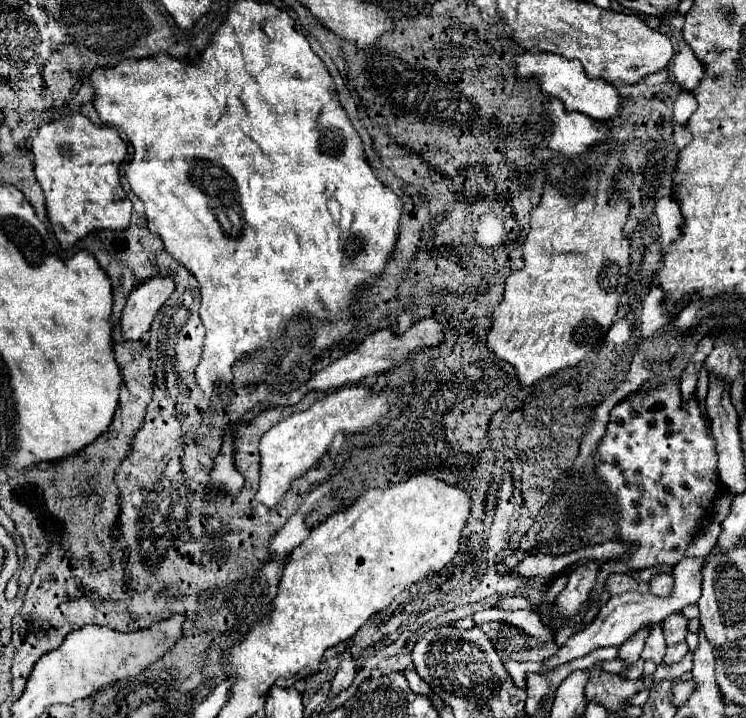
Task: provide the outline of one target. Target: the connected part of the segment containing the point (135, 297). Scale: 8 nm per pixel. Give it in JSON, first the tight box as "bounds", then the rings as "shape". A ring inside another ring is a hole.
{"bounds":[120,277,174,341],"shape":[[[152,277],[150,283],[140,283],[134,287],[120,317],[122,337],[126,341],[138,341],[150,329],[154,315],[172,291],[174,281],[170,277]]]}

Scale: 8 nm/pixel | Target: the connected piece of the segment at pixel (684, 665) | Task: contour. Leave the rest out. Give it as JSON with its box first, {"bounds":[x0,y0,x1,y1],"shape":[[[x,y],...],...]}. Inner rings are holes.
{"bounds":[652,651,692,685],"shape":[[[688,651],[688,655],[686,655],[680,663],[658,667],[656,673],[654,673],[654,677],[652,677],[652,683],[654,683],[654,685],[660,685],[664,679],[674,681],[674,679],[678,679],[682,673],[686,673],[686,671],[692,671],[692,653],[690,653],[690,651]]]}

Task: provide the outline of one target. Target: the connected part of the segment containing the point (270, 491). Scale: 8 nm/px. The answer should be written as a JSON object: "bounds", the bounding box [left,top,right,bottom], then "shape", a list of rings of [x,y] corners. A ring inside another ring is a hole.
{"bounds":[254,385,396,507],"shape":[[[366,385],[344,387],[316,401],[306,411],[294,413],[288,419],[274,425],[260,439],[260,489],[254,497],[254,503],[274,507],[282,499],[282,493],[290,487],[290,481],[304,475],[312,465],[318,463],[318,459],[326,453],[338,431],[344,431],[346,435],[368,431],[382,415],[388,413],[390,403],[396,403],[394,393],[372,395]]]}

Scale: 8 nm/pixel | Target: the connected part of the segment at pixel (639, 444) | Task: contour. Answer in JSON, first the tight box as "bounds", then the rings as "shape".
{"bounds":[594,379,726,571],"shape":[[[670,379],[664,387],[650,387],[648,391],[638,391],[626,397],[626,401],[620,401],[610,411],[606,435],[598,445],[594,463],[598,479],[606,485],[608,493],[616,497],[616,539],[626,545],[626,553],[618,557],[618,561],[626,563],[632,571],[656,565],[674,567],[684,559],[688,545],[704,533],[704,525],[714,517],[716,503],[726,495],[726,487],[722,487],[718,479],[718,451],[714,451],[710,417],[702,413],[696,395],[686,403],[682,401],[680,379]]]}

